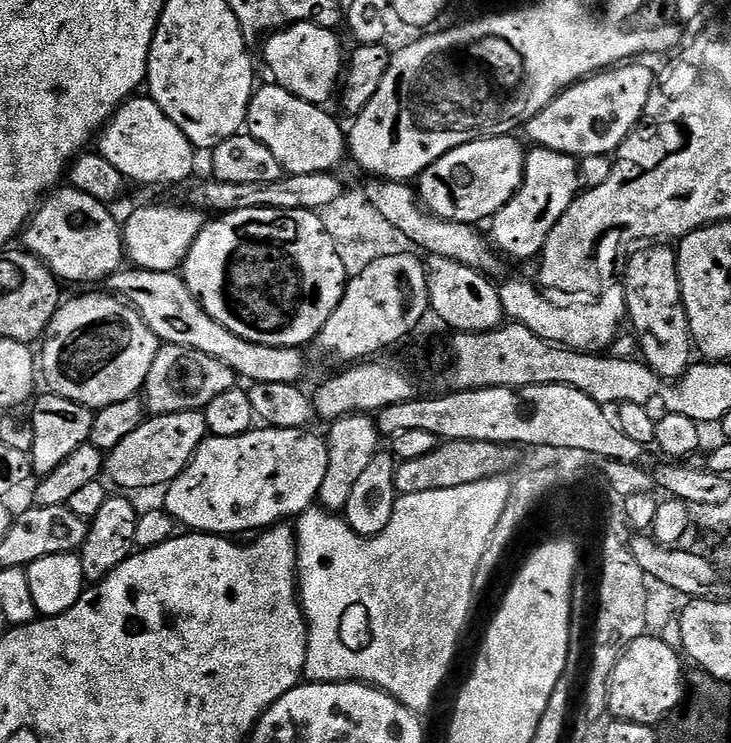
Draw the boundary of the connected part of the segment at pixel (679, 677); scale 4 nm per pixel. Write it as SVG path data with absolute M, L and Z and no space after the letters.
M652 635L635 640L622 658L618 658L618 666L614 666L614 674L608 683L608 716L613 720L656 726L667 720L684 699L686 672L680 669L681 653Z

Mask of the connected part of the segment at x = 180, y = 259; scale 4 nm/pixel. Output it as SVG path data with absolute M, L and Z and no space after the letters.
M148 204L145 208L134 209L129 214L128 221L125 219L122 224L127 259L135 267L145 268L151 272L176 272L190 254L190 246L194 246L198 234L206 223L205 213L201 209L195 206L187 207L179 208L176 204Z

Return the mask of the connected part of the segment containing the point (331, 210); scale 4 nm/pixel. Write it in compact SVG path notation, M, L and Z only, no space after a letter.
M345 191L330 206L321 208L319 213L322 226L326 226L326 234L334 238L338 254L346 266L349 277L362 274L370 262L378 258L386 258L391 252L397 251L398 234L382 214L376 212L374 206L363 195Z

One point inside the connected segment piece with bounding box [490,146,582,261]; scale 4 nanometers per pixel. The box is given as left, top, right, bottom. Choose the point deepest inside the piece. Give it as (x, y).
(552, 181)

